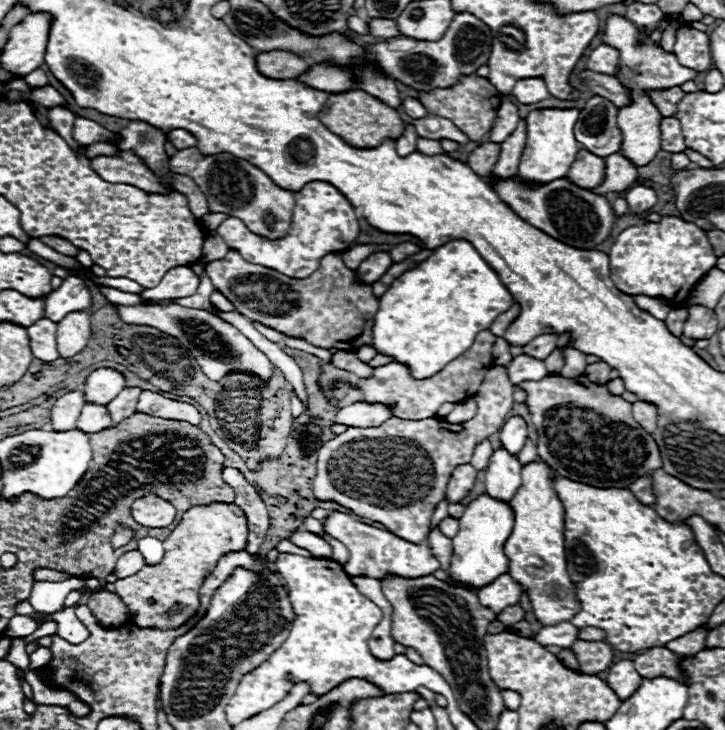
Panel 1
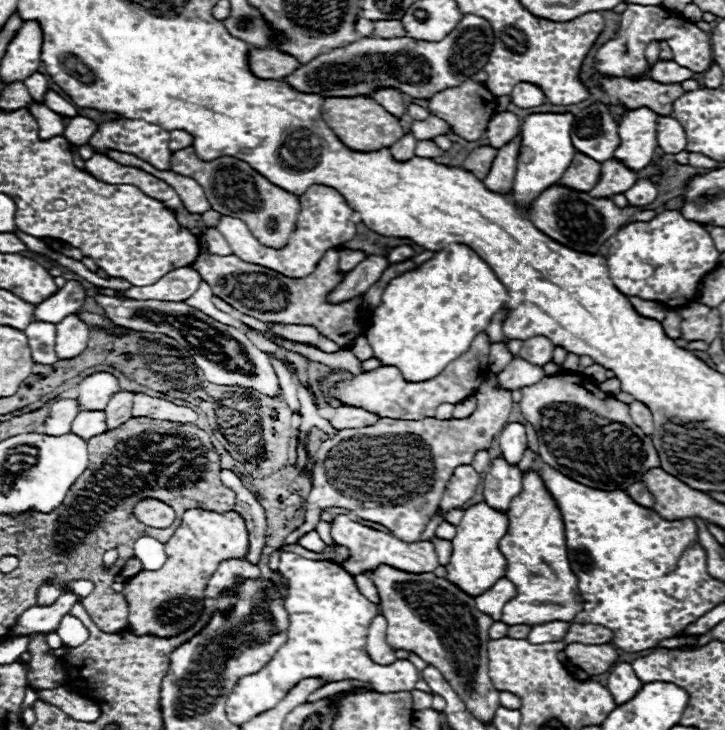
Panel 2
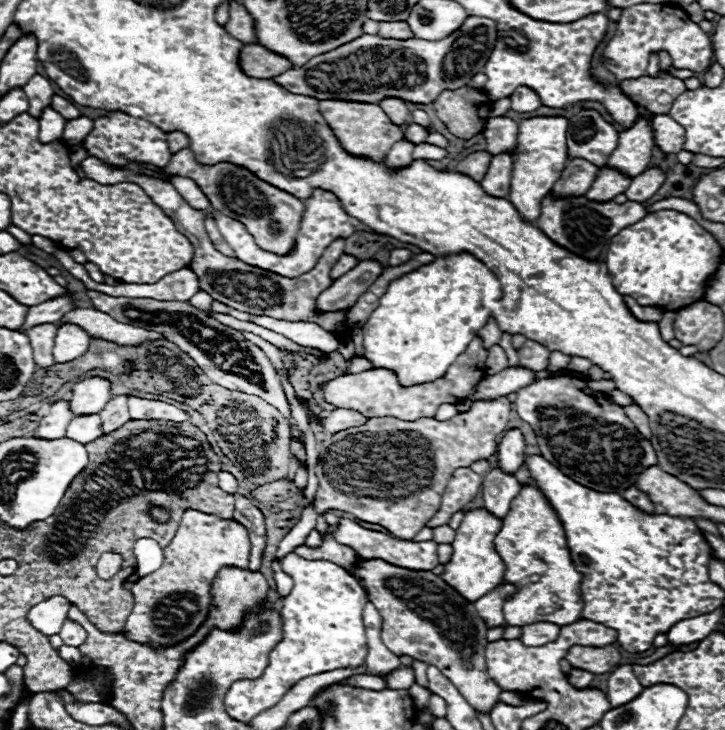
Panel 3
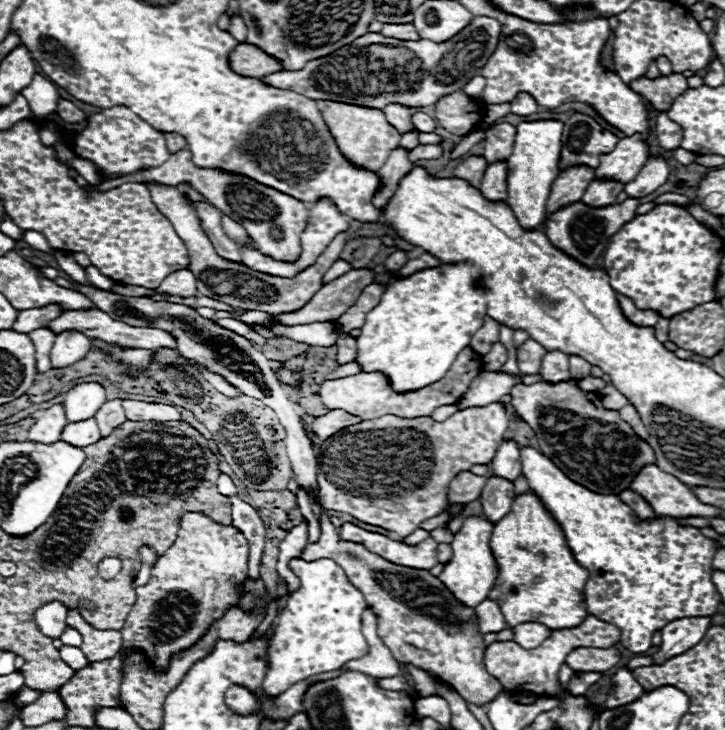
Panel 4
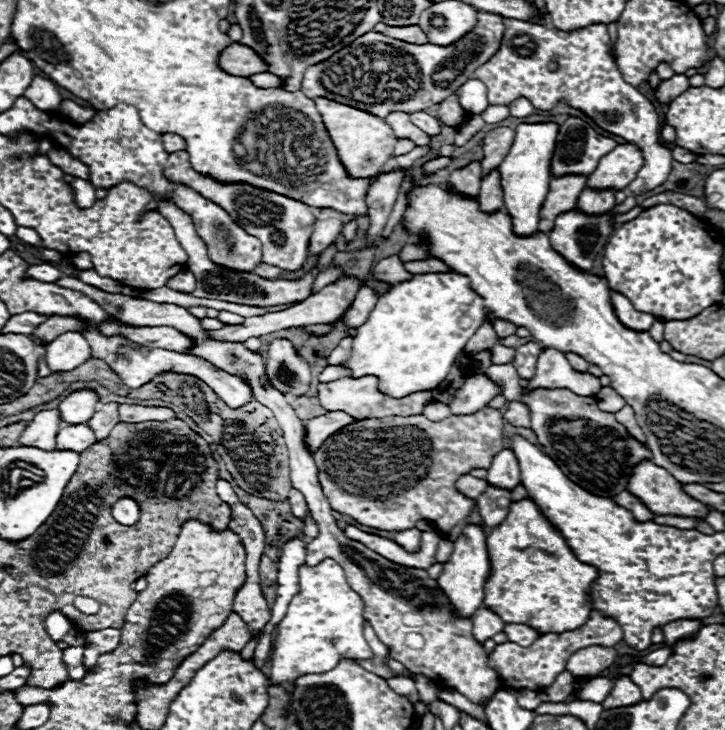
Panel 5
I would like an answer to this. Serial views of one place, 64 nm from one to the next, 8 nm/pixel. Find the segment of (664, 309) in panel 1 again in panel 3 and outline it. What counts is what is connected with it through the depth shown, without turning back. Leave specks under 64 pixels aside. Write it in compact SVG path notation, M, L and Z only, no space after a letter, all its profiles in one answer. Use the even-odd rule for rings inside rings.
M624 296L624 302L628 304L626 308L634 314L634 318L640 318L642 322L660 322L660 318L662 318L662 310L660 308L656 308L656 306L640 306L634 298L630 298L630 296Z

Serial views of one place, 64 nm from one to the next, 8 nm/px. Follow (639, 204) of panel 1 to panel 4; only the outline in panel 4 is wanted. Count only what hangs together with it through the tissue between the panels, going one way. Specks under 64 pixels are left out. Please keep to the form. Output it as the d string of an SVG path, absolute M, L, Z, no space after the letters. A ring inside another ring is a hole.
M650 152L646 166L638 172L638 176L630 184L624 186L624 192L632 198L648 196L650 192L654 192L668 180L668 174L670 174L670 166L668 166L666 158Z

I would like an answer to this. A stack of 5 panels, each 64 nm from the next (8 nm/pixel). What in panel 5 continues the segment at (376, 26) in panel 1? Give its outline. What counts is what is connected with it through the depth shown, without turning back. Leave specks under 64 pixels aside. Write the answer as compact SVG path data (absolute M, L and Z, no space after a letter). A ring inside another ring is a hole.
M388 26L384 34L394 38L394 40L402 40L402 42L410 42L410 44L426 44L426 42L430 42L420 26L406 26L406 28Z

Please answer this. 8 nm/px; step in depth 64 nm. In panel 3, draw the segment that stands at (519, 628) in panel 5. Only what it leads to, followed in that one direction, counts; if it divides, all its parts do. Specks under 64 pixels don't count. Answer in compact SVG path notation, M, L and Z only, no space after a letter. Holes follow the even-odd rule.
M536 622L536 624L526 624L522 626L522 636L520 642L524 646L542 646L546 642L552 642L560 632L560 626L550 624L550 622Z

